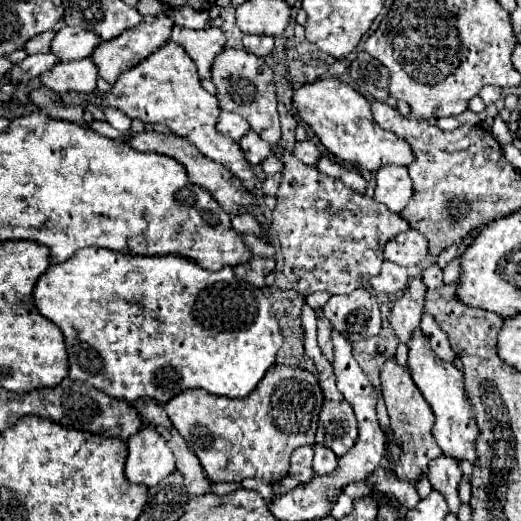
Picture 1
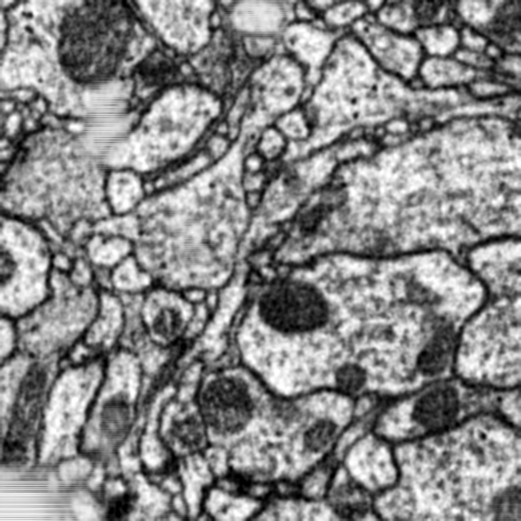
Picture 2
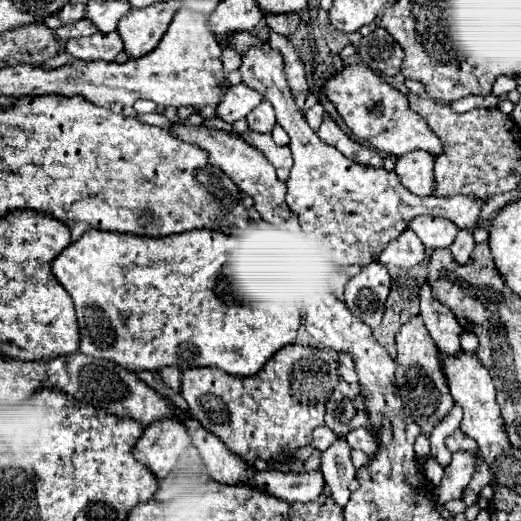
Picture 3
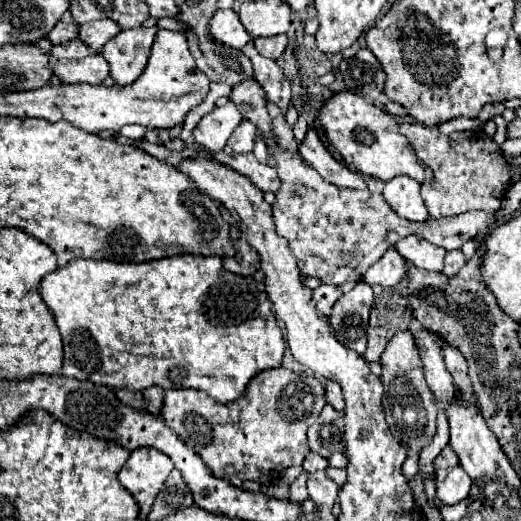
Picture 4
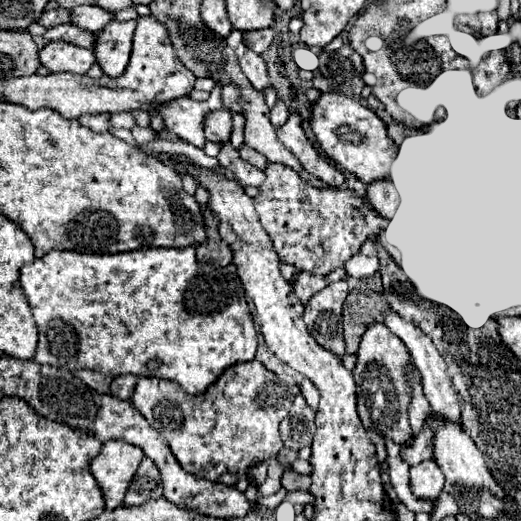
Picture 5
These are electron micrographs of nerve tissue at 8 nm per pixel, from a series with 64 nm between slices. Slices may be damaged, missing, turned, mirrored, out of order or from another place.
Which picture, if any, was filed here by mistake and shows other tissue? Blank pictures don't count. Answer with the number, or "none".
none

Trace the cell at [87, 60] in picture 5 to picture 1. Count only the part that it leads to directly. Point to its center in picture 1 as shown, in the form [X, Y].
[80, 77]

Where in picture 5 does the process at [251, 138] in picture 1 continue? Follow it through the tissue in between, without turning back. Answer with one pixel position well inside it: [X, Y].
[219, 125]

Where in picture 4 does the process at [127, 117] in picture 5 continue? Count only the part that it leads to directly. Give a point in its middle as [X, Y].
[133, 133]

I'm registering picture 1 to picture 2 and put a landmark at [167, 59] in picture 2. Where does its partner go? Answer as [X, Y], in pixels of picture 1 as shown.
[353, 59]

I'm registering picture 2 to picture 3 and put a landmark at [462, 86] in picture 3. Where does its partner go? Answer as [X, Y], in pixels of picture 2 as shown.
[74, 108]

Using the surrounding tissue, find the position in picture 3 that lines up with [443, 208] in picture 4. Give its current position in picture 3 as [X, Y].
[459, 186]

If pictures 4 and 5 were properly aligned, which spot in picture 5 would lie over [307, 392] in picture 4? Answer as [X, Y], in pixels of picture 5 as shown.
[281, 386]

